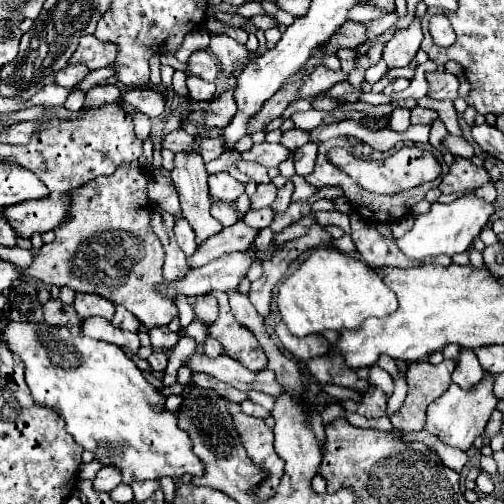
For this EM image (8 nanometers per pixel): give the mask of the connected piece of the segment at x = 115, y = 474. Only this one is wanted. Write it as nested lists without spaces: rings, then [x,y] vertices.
[[[104,466],[104,468],[96,474],[96,478],[94,478],[94,488],[100,490],[100,492],[110,492],[110,490],[114,490],[120,482],[122,482],[120,470],[116,470],[114,466]]]

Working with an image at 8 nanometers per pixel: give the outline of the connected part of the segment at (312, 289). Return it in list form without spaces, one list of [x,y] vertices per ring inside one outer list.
[[[336,248],[314,250],[294,274],[278,284],[276,304],[282,322],[294,336],[308,336],[324,330],[358,330],[368,316],[384,318],[396,308],[396,294],[360,260]]]

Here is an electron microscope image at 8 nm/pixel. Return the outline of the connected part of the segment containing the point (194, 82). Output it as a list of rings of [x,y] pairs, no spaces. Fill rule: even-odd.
[[[188,76],[186,84],[188,84],[188,90],[190,90],[190,98],[194,98],[194,100],[214,100],[216,84],[212,84],[212,82],[200,82],[200,80],[202,78]]]

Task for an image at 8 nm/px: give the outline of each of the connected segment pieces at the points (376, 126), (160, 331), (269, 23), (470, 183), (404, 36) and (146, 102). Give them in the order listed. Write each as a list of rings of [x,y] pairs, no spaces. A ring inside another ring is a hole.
[[[366,116],[364,120],[358,120],[358,124],[362,124],[364,128],[370,128],[370,130],[384,130],[384,128],[388,128],[388,120],[390,120],[390,116],[380,116],[380,118]]]
[[[156,326],[152,330],[148,330],[150,334],[150,340],[152,340],[152,346],[176,346],[178,342],[178,334],[170,332],[168,326]]]
[[[260,14],[260,16],[252,16],[250,22],[258,28],[258,30],[268,30],[268,28],[274,28],[278,26],[278,22],[272,18],[272,16],[266,16],[266,14]]]
[[[456,158],[448,174],[444,176],[444,182],[440,182],[438,188],[444,194],[452,194],[452,192],[466,194],[466,192],[476,192],[480,186],[488,182],[490,182],[490,176],[482,166],[474,166],[464,158]]]
[[[414,20],[406,30],[400,30],[386,46],[382,52],[382,60],[390,68],[402,68],[408,66],[410,60],[416,56],[418,48],[422,42],[422,30],[420,30],[420,20]]]
[[[144,86],[144,88],[134,88],[122,94],[122,98],[126,102],[130,102],[136,110],[140,110],[142,114],[154,118],[160,116],[164,112],[164,96],[152,88],[152,86]]]

